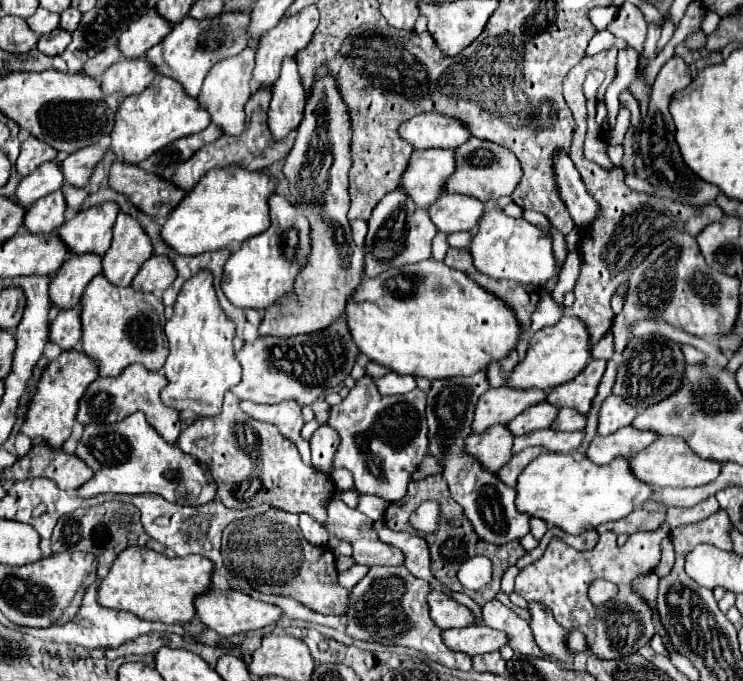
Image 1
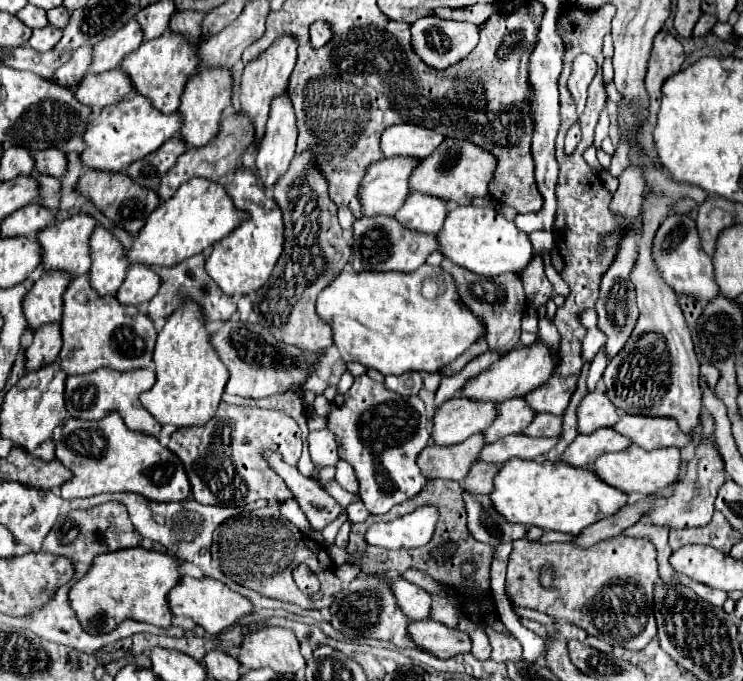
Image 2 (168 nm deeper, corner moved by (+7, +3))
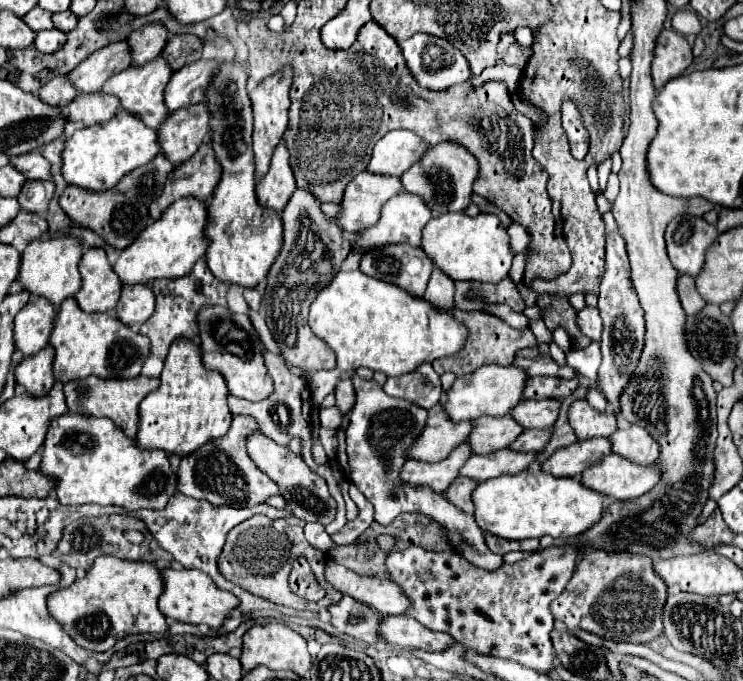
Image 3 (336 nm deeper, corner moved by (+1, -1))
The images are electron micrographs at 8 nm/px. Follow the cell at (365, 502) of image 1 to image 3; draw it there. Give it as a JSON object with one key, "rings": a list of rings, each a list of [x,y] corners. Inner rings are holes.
{"rings":[[[264,350],[264,364],[268,366],[268,372],[274,380],[274,392],[266,398],[266,400],[260,400],[260,402],[248,402],[248,400],[234,400],[234,396],[228,396],[228,408],[232,414],[240,414],[240,416],[252,416],[262,434],[270,436],[274,440],[274,422],[278,422],[278,434],[286,434],[286,438],[300,438],[302,440],[302,458],[304,462],[318,474],[322,476],[326,482],[328,482],[328,490],[332,494],[332,498],[336,500],[338,504],[338,510],[336,510],[336,518],[326,526],[326,532],[328,534],[334,534],[338,532],[348,520],[346,520],[346,508],[344,508],[344,498],[340,494],[340,486],[338,482],[334,480],[332,476],[332,470],[328,464],[316,464],[312,460],[312,454],[310,454],[310,446],[312,446],[312,426],[310,426],[310,410],[312,410],[312,396],[310,396],[310,390],[308,390],[308,382],[300,376],[294,376],[290,374],[290,370],[286,368],[282,356],[276,356],[268,350]]]}

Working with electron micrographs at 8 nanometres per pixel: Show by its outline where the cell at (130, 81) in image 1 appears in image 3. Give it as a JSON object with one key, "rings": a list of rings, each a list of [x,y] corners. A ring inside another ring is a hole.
{"rings":[[[78,94],[66,108],[68,122],[80,122],[84,126],[94,126],[106,122],[120,108],[116,96],[106,94]]]}

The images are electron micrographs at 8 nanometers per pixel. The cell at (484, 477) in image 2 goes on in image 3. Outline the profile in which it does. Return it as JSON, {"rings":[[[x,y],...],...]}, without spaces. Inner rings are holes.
{"rings":[[[456,478],[454,484],[450,484],[450,488],[446,490],[446,498],[456,506],[460,508],[462,512],[466,514],[474,514],[474,504],[470,500],[470,492],[476,488],[476,482],[470,480],[470,478]]]}

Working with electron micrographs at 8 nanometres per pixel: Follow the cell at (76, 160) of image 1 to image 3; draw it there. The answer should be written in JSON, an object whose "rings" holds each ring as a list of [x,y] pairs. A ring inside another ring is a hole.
{"rings":[[[26,152],[26,156],[10,158],[10,164],[18,168],[28,180],[48,180],[50,178],[50,164],[40,152]]]}

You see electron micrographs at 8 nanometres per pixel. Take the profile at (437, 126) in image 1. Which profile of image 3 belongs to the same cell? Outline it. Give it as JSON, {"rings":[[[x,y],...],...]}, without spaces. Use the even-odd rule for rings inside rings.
{"rings":[[[392,130],[374,146],[372,158],[366,166],[372,174],[400,176],[428,150],[428,144],[410,130]]]}

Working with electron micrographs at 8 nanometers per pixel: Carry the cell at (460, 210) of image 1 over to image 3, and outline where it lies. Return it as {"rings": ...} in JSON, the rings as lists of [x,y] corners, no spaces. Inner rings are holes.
{"rings":[[[400,192],[382,206],[382,218],[378,220],[378,224],[374,224],[374,228],[366,228],[356,234],[352,250],[364,256],[366,252],[372,252],[374,248],[382,248],[386,244],[410,244],[416,248],[420,246],[422,240],[422,228],[428,224],[430,218],[432,218],[430,208],[420,200],[420,196],[414,196],[410,192]]]}

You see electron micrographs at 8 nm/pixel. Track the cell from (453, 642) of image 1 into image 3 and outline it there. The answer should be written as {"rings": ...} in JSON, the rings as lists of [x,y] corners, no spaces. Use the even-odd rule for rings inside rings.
{"rings":[[[384,616],[378,626],[378,634],[384,642],[402,646],[402,648],[420,648],[420,650],[446,650],[452,640],[450,634],[434,632],[410,616]]]}

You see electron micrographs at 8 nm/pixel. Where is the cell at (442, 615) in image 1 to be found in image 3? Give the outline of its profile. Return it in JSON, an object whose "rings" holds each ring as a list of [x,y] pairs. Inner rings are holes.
{"rings":[[[332,560],[326,564],[326,580],[338,592],[352,596],[366,606],[372,606],[382,616],[406,614],[410,608],[410,600],[390,580],[378,576],[360,576]]]}

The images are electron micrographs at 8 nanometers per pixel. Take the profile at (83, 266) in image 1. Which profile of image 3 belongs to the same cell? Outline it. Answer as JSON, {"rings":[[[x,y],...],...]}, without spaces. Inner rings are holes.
{"rings":[[[42,298],[28,302],[16,314],[14,346],[24,358],[34,356],[48,346],[48,336],[50,336],[54,316],[56,316],[56,308]]]}

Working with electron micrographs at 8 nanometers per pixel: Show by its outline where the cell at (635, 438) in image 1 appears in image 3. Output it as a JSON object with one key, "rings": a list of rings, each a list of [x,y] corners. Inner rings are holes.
{"rings":[[[590,438],[584,442],[574,442],[570,446],[558,448],[544,464],[542,470],[550,472],[552,476],[566,476],[566,478],[576,478],[580,476],[586,468],[594,466],[600,462],[604,456],[608,456],[610,450],[610,440],[608,438]]]}

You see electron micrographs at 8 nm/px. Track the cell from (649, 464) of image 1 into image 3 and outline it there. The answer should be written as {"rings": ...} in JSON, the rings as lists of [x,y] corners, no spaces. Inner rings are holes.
{"rings":[[[610,454],[582,472],[582,484],[594,488],[614,500],[630,500],[650,492],[660,480],[656,466],[638,466],[630,460],[622,460],[618,454]]]}

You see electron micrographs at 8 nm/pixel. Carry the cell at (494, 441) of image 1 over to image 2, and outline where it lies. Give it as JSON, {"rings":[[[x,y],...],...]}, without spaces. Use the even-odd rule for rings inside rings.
{"rings":[[[474,434],[454,446],[426,446],[418,456],[418,466],[428,480],[446,478],[462,484],[484,446],[484,434]]]}

